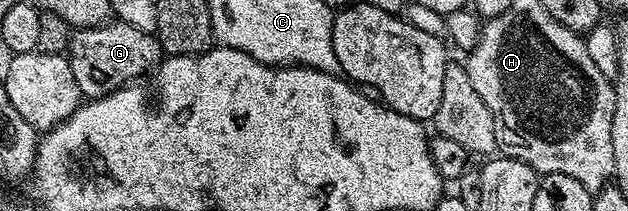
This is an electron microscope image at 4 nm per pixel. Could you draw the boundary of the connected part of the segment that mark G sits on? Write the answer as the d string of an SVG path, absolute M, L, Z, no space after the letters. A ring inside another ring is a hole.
M107 22L97 28L77 29L70 38L68 59L72 78L76 78L83 97L97 98L127 87L145 72L153 73L162 63L164 53L155 33L136 30L136 26L121 22Z

